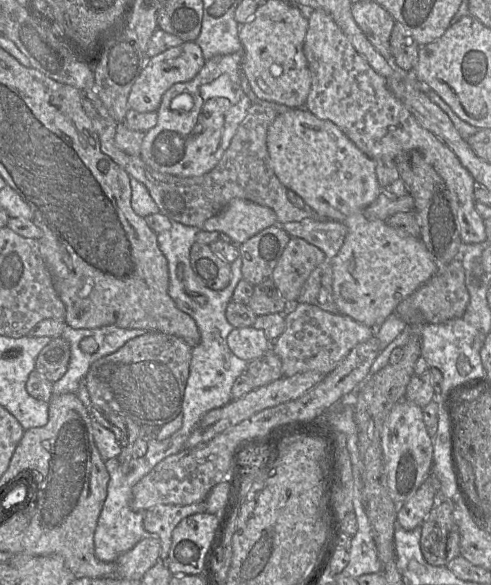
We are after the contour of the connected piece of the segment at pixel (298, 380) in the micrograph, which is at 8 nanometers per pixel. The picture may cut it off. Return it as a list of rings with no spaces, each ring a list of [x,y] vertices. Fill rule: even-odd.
[[[315,371],[298,373],[289,377],[282,376],[267,385],[254,388],[246,395],[239,399],[232,400],[223,407],[208,411],[205,415],[203,415],[191,432],[187,442],[185,443],[184,449],[193,448],[199,444],[208,442],[227,428],[239,424],[243,420],[250,418],[254,414],[266,408],[271,408],[303,396],[306,392],[319,384],[325,376],[326,375]]]

